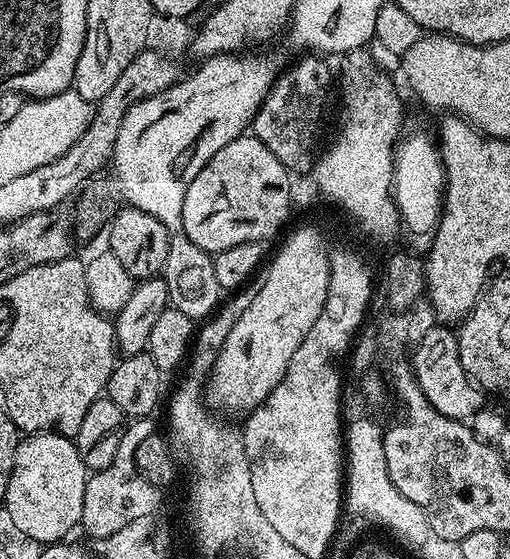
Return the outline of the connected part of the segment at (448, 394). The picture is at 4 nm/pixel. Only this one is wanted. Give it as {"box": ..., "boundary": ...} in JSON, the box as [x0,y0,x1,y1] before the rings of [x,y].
{"box":[412,325,483,421],"boundary":[[[435,325],[418,346],[415,346],[412,364],[419,387],[435,411],[451,419],[466,421],[482,407],[483,401],[482,395],[478,391],[480,389],[469,379],[461,367],[457,341],[457,334],[451,328]]]}

